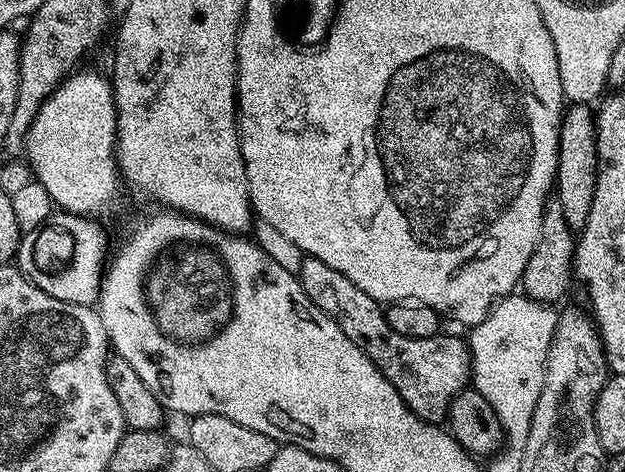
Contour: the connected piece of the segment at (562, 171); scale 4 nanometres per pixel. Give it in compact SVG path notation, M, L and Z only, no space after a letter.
M571 104L564 111L559 124L559 153L553 196L561 202L561 210L565 210L565 222L569 222L572 232L576 234L583 231L585 222L589 222L589 209L593 206L593 194L597 190L599 155L595 117L596 113L588 105Z

